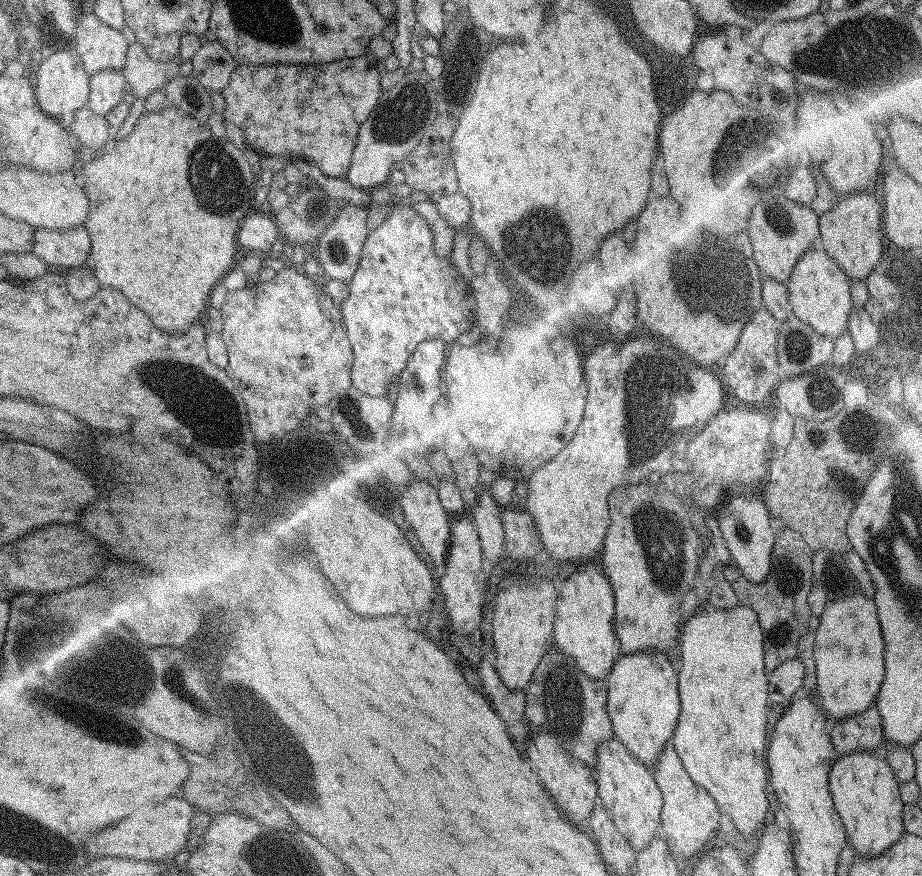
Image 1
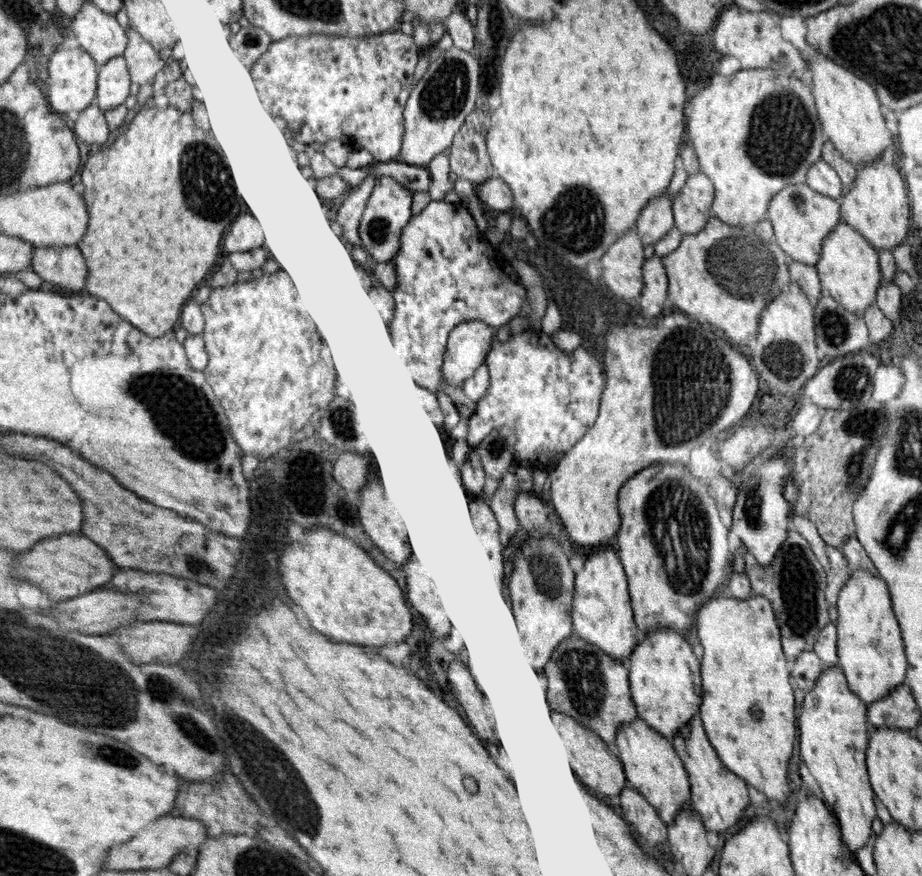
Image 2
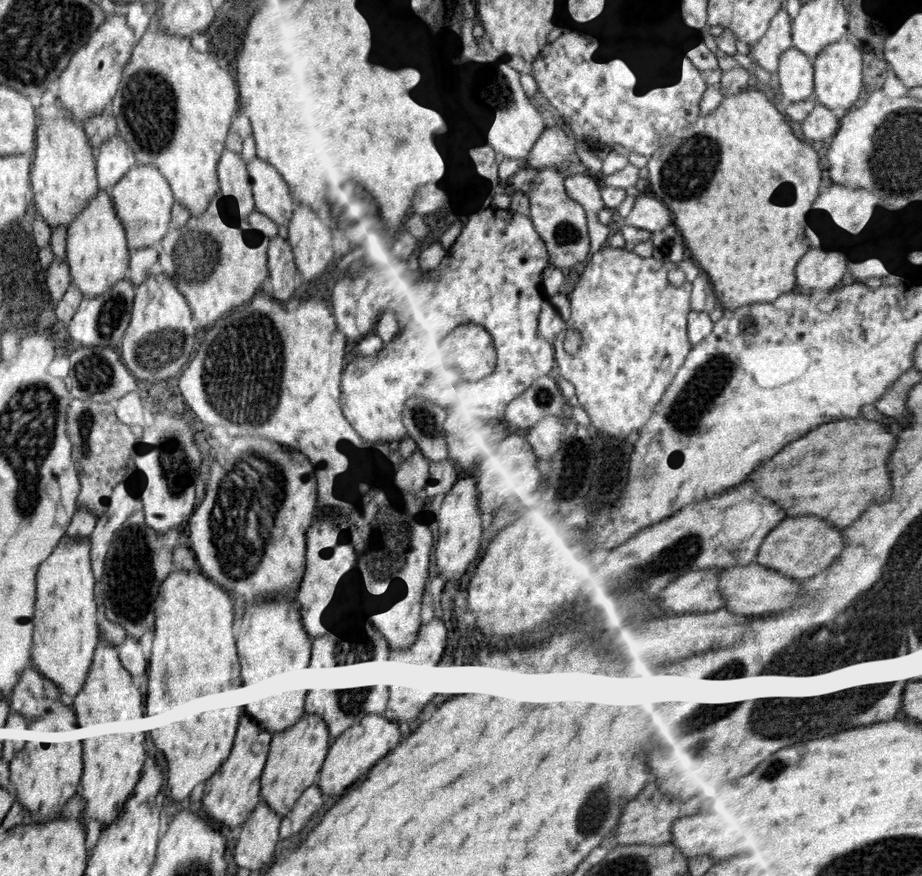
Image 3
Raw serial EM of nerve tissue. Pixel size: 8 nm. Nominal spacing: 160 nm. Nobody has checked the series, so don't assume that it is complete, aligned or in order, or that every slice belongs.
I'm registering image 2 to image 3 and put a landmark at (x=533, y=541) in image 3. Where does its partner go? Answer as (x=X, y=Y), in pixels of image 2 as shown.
(x=353, y=578)

